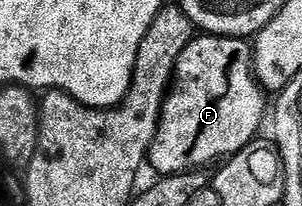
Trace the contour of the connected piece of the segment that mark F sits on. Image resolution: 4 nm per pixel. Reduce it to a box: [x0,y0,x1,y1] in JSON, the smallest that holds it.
[148,34,268,177]

